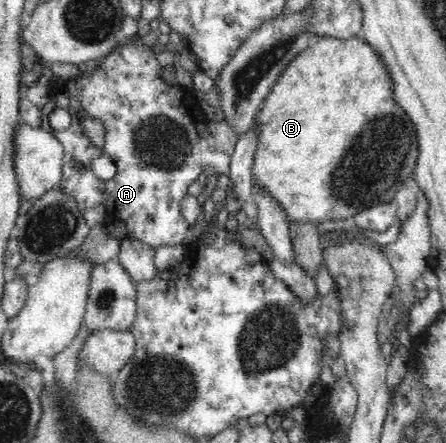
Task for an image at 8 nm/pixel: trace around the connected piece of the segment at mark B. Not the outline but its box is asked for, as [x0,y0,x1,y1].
[252,35,418,223]

